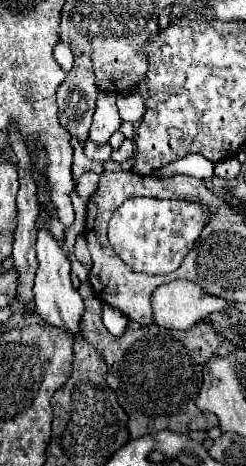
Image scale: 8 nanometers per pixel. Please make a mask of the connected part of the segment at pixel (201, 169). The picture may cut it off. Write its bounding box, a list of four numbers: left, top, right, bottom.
[153,154,213,178]

